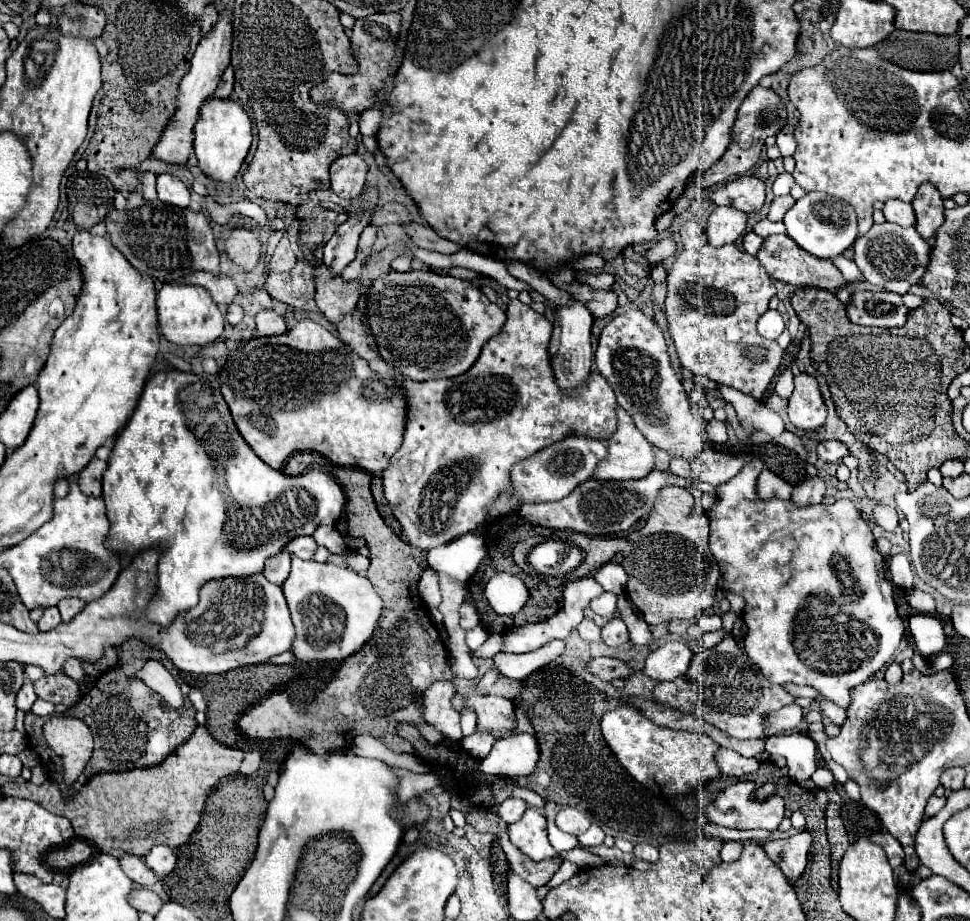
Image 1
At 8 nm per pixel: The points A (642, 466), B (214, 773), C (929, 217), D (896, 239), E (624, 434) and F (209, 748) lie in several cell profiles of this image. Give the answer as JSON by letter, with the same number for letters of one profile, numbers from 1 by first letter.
{"A":1,"B":2,"C":3,"D":4,"E":1,"F":2}

